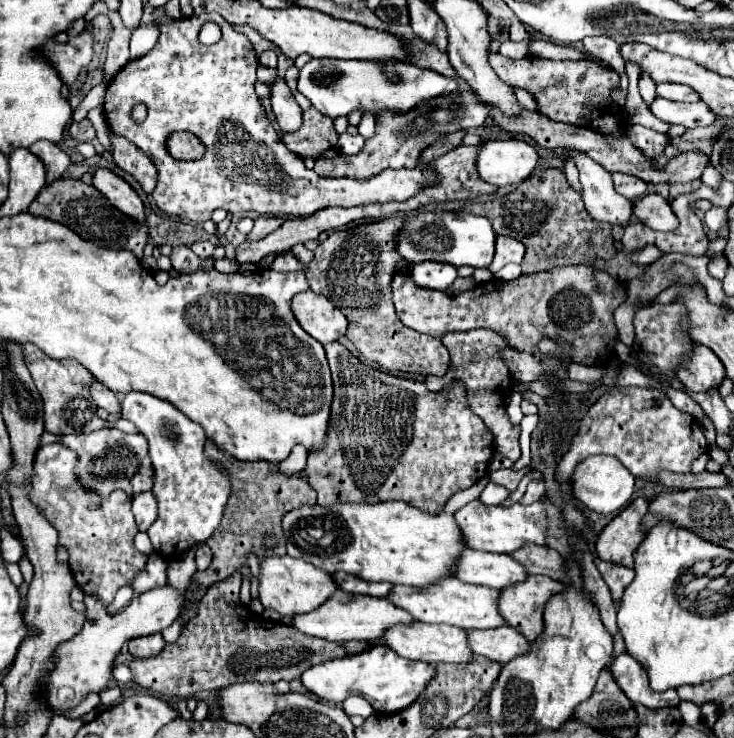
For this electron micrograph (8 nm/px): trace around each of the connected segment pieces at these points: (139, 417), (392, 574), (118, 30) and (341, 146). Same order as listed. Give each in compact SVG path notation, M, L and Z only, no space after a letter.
M131 391L123 399L123 417L129 419L149 441L149 457L155 469L153 495L159 505L155 523L147 535L157 553L165 559L175 559L197 543L205 543L219 527L227 501L231 497L231 475L205 455L205 431L191 421L173 403L149 393Z
M489 473L473 487L455 493L443 513L429 513L403 501L385 503L337 503L331 507L301 505L283 515L281 527L287 541L287 555L299 557L325 573L343 571L363 581L387 581L403 585L427 585L445 575L463 551L461 533L453 525L453 509L479 497L489 483Z
M109 11L109 19L113 23L113 33L107 45L107 59L103 65L103 77L105 81L111 81L115 77L115 73L129 63L129 37L131 33L123 27L117 11Z
M347 131L339 135L339 141L337 141L337 149L343 153L343 155L357 155L365 145L365 139L359 137L359 135L349 135Z

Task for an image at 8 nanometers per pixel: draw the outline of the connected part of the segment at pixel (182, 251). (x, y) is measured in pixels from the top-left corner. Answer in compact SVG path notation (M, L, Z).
M173 247L171 253L171 261L173 261L173 269L183 275L183 273L195 273L197 269L213 269L213 259L205 259L201 261L189 247Z

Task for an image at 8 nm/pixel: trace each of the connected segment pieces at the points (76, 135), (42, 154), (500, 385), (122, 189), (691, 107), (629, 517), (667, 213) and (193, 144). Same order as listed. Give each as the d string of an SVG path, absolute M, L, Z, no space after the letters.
M83 119L83 121L73 121L71 125L69 125L69 135L73 137L73 139L79 139L79 141L91 141L91 139L95 139L97 137L97 133L95 133L95 127L93 127L93 123L89 121L89 119Z
M45 139L35 141L35 143L29 147L29 151L35 153L35 155L45 163L47 183L49 183L49 181L55 181L57 177L61 177L63 171L71 165L71 157L69 157L65 151L61 151L55 143L45 141Z
M471 329L471 331L451 331L441 337L441 343L449 349L451 353L451 363L449 369L443 377L437 375L427 375L425 385L429 391L441 391L445 387L445 379L461 379L469 391L469 405L473 413L477 413L483 423L489 427L493 433L495 449L509 457L509 459L519 459L521 449L519 449L519 429L511 425L507 411L505 411L505 401L513 391L511 383L511 373L503 365L503 361L497 357L497 347L503 347L505 341L501 341L501 335L493 333L491 329Z
M97 169L93 175L93 185L125 215L143 221L145 211L143 211L143 201L135 193L135 189L119 175L115 175L109 169Z
M655 97L649 105L651 113L665 123L677 123L687 129L705 127L715 121L715 115L705 107L703 101L697 103L673 103L663 97Z
M639 497L627 509L623 509L597 537L597 555L603 561L633 567L633 551L641 545L647 531L643 529L643 517L649 511L649 501Z
M649 193L633 203L633 217L647 227L677 227L679 221L667 199L657 193Z
M177 131L169 137L167 149L175 159L185 159L185 161L195 161L205 155L205 145L201 141L185 131Z

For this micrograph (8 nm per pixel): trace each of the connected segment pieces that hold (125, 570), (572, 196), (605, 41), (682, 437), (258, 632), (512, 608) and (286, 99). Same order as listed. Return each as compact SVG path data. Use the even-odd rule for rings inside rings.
M57 443L53 445L41 445L35 451L35 459L31 465L31 479L29 479L29 501L41 511L41 515L55 525L59 539L57 539L57 547L65 547L69 553L69 567L73 569L73 576L77 586L85 593L85 595L93 595L97 599L103 601L103 605L107 607L113 597L115 591L125 585L127 581L133 579L133 573L137 573L137 569L141 569L141 565L145 565L145 555L135 551L133 547L133 537L139 531L137 523L133 519L131 513L131 499L125 497L125 493L111 493L109 497L93 497L93 493L85 493L85 489L81 489L81 485L77 485L77 479L73 477L73 461L75 461L75 453L71 449L65 449Z
M543 169L543 171L539 171L539 175L531 175L529 179L519 183L515 191L511 191L507 195L495 195L489 201L465 205L465 207L461 207L461 211L473 213L473 215L483 215L491 221L493 231L497 235L511 235L517 241L521 241L527 249L523 263L521 263L521 273L525 273L525 275L545 271L551 267L563 267L563 265L589 265L595 257L609 259L617 251L613 247L611 227L587 217L585 207L581 205L581 195L567 183L565 171L561 171L561 169Z
M585 37L583 39L583 45L585 45L585 51L595 57L595 59L601 59L601 61L607 61L609 65L613 65L613 69L619 73L620 88L624 92L628 92L628 76L625 71L625 65L623 65L623 59L619 55L619 43L613 41L611 37Z
M611 389L601 395L595 405L587 411L579 425L579 433L573 437L569 451L557 463L557 479L571 477L577 463L583 459L605 453L617 457L635 477L645 481L655 481L659 471L671 473L691 473L691 465L699 455L709 449L709 443L701 431L697 429L697 421L679 411L665 391L661 389Z
M233 573L225 581L213 583L199 603L197 617L193 617L187 623L187 627L177 643L165 645L163 653L159 653L157 657L133 659L129 663L129 667L133 671L133 681L147 689L153 687L153 691L159 695L189 699L189 697L195 697L195 695L201 695L207 691L215 691L215 689L223 689L227 685L241 683L241 681L259 681L259 683L277 683L281 679L291 681L295 677L301 677L301 673L313 665L319 665L323 661L337 659L337 657L357 655L357 653L363 653L373 647L373 643L369 643L369 641L343 641L343 643L325 641L321 637L299 633L291 625L275 623L271 619L265 619L263 615L255 615L249 607L245 607L241 603L239 589L241 589L241 573Z
M529 575L523 583L517 583L517 585L509 585L505 589L499 591L499 597L497 597L497 607L499 607L499 613L503 615L505 623L513 629L517 629L519 633L523 633L523 637L533 643L537 635L541 635L543 631L543 607L545 607L545 601L553 595L553 593L559 593L563 589L563 585L551 577L545 577L545 575Z
M277 75L277 81L271 85L271 105L273 105L273 113L277 117L277 125L283 133L295 133L301 127L303 121L303 111L297 105L297 101L293 99L289 87L285 85L283 77Z

